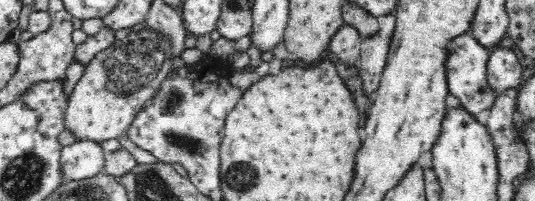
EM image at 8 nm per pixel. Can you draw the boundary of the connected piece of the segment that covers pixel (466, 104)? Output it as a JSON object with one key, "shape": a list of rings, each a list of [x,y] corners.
{"shape":[[[470,33],[462,34],[457,38],[452,38],[447,44],[447,72],[446,84],[451,98],[456,98],[459,106],[464,107],[472,116],[488,110],[494,102],[494,93],[488,88],[487,63],[489,51],[485,50]]]}

